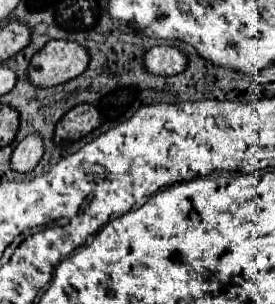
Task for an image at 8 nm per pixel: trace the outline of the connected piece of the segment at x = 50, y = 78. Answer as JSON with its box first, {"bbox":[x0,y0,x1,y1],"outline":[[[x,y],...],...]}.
{"bbox":[28,40,90,86],"outline":[[[70,40],[48,42],[30,62],[28,78],[36,86],[56,86],[80,76],[90,62],[84,46]]]}

